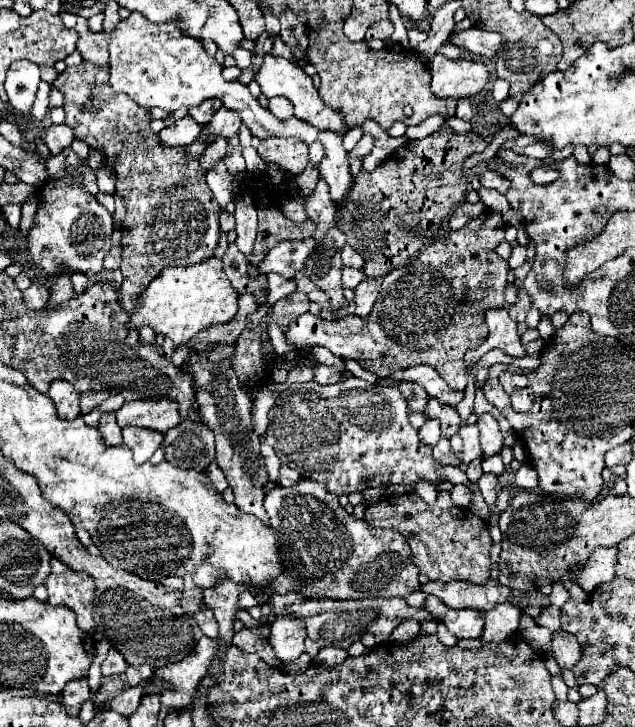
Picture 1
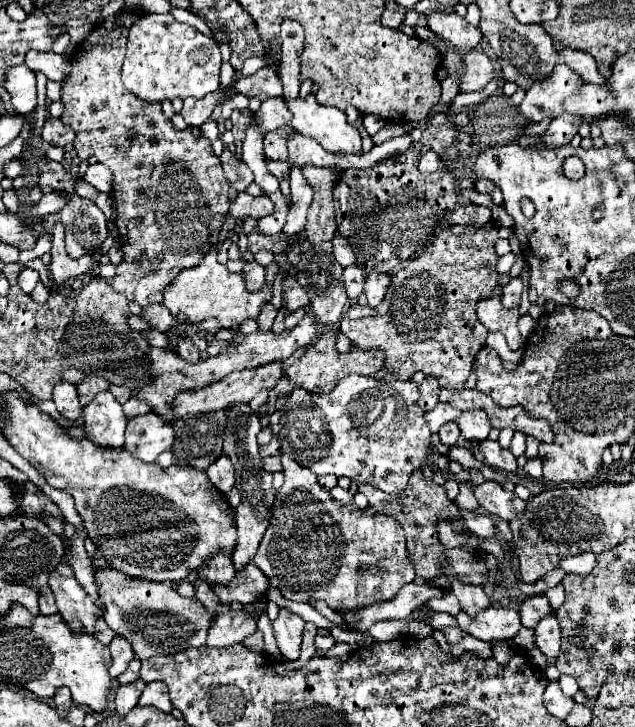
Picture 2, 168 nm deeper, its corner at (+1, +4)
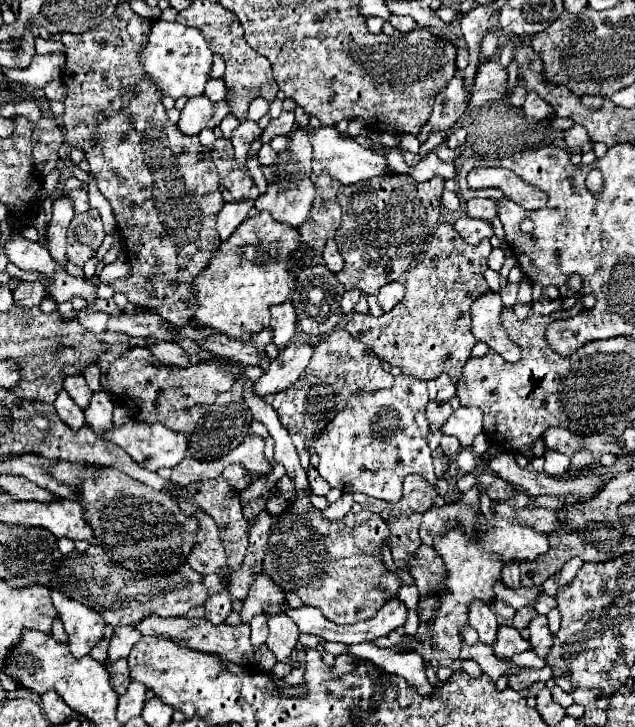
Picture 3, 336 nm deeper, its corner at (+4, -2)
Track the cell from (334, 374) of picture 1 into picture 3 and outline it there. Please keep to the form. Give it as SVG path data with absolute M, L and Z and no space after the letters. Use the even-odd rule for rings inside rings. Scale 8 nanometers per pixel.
M336 328L314 346L314 356L304 374L294 386L278 392L272 406L278 412L280 422L292 434L314 438L324 432L324 428L334 420L336 412L346 406L350 396L358 392L378 392L382 388L390 388L392 382L394 376L382 370L378 356L370 348L352 338L344 328Z

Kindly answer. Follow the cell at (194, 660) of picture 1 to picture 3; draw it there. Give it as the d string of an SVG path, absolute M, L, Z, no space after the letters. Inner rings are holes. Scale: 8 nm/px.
M264 572L258 574L258 578L254 580L252 588L250 588L250 594L242 606L242 622L244 624L250 624L250 620L256 616L256 614L262 614L264 612L264 606L266 604L282 604L284 602L284 592L282 588L278 588Z

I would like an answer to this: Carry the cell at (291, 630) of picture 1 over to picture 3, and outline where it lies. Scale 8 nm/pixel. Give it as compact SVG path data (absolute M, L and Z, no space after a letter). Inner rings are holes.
M276 614L276 616L270 616L268 628L270 628L270 634L268 634L266 646L276 654L278 662L290 662L290 652L294 650L300 636L298 626L294 624L294 620L290 620L290 616Z

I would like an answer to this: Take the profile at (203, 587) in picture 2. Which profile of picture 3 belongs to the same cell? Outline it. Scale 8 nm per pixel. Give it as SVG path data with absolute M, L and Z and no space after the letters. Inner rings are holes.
M218 592L206 600L206 618L212 624L224 624L232 612L232 598L228 592Z

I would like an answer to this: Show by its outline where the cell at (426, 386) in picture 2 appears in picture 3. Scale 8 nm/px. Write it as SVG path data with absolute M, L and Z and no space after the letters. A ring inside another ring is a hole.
M440 374L436 378L436 386L438 386L438 396L436 396L438 402L450 400L454 396L454 392L456 392L456 382L450 376L446 376L446 374Z

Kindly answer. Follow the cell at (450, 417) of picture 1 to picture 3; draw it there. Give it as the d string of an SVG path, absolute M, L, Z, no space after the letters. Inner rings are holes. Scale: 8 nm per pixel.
M442 436L440 448L444 450L444 454L446 454L448 458L454 458L454 456L462 450L462 446L458 444L458 438L454 438L454 436Z

